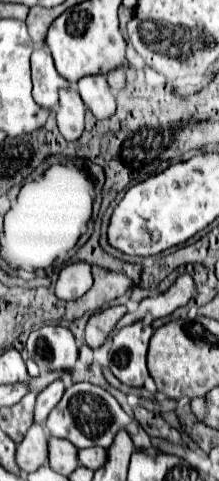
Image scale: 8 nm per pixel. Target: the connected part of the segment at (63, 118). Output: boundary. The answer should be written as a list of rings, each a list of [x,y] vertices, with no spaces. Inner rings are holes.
[[[75,88],[61,90],[59,94],[59,112],[57,112],[57,126],[61,136],[67,142],[75,142],[83,134],[83,120],[85,118],[85,104]]]

